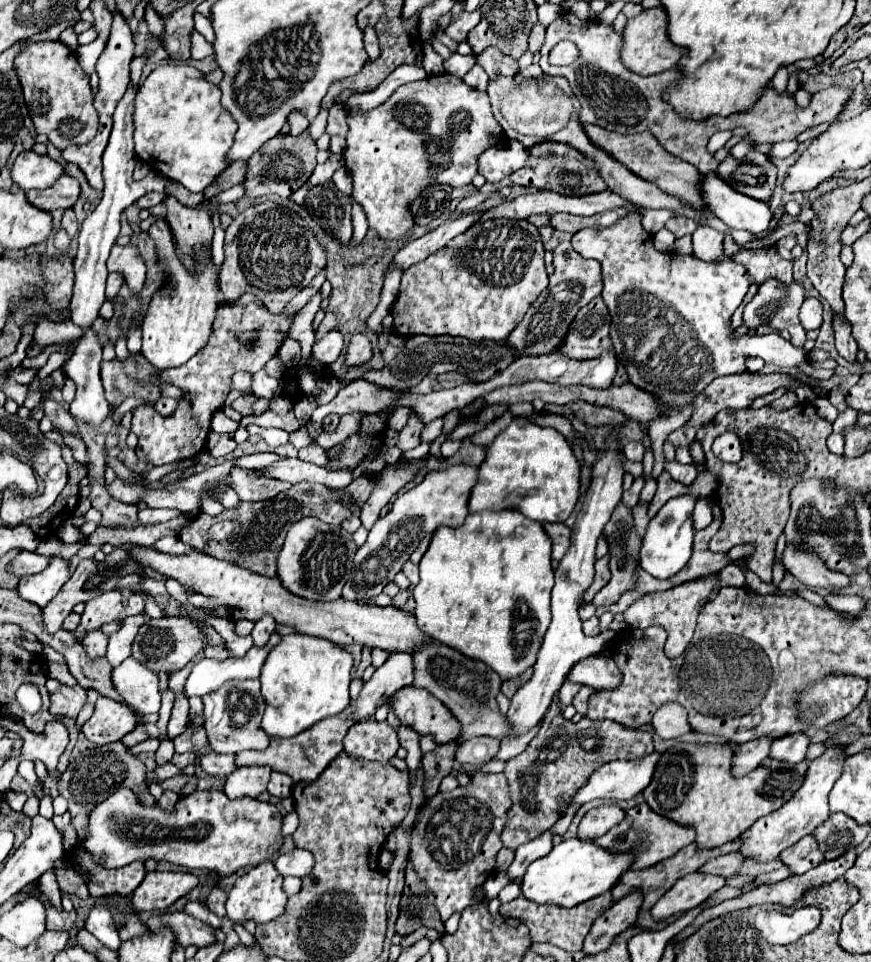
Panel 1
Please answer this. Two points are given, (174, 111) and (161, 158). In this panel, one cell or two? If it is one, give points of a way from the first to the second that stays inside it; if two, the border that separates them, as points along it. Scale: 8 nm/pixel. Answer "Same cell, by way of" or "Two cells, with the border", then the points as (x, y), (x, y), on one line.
Same cell, by way of (170, 135)

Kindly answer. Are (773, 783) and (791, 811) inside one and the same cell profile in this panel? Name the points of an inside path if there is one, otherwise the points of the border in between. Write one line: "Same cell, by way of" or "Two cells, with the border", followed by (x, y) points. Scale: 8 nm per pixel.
Two cells, with the border (742, 835), (761, 817), (774, 813), (779, 807), (782, 807), (789, 801), (793, 793), (801, 787), (806, 770), (808, 769), (808, 763)

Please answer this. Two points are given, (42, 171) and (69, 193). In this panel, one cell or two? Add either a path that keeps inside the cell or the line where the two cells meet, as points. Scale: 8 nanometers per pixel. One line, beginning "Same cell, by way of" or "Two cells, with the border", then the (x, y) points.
Two cells, with the border (25, 192), (35, 189), (47, 189), (47, 187), (53, 185), (53, 183), (57, 181), (59, 177), (66, 175)

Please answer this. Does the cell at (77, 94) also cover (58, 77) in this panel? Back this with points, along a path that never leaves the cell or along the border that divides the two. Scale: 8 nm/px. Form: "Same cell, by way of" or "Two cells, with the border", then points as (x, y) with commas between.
Same cell, by way of (79, 92)

